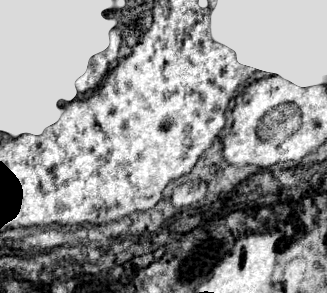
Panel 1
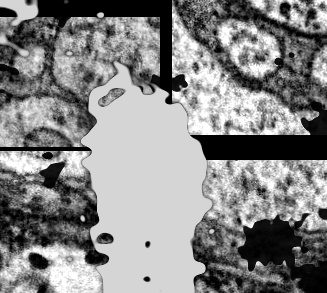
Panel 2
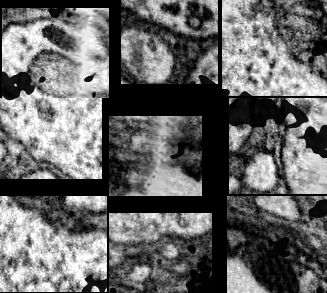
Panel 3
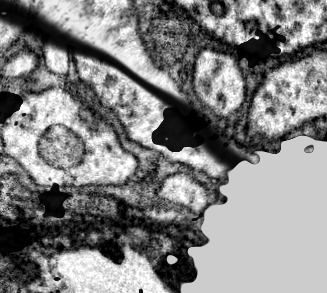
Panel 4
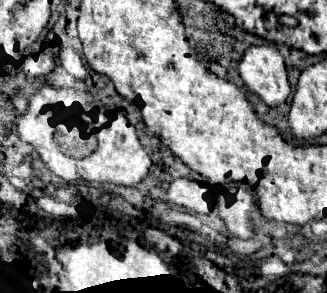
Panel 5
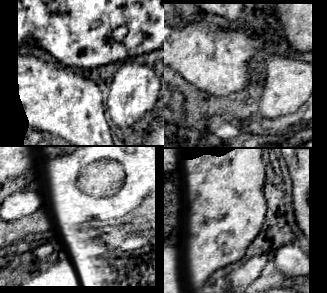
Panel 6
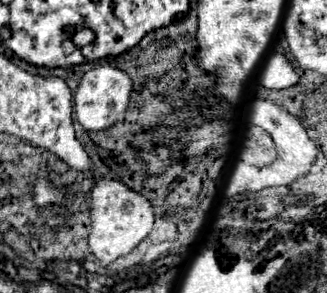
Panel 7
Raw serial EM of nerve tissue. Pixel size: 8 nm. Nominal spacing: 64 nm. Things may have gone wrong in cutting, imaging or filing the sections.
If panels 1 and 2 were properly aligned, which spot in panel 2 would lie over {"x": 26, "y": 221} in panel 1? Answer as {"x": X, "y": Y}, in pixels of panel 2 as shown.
{"x": 323, "y": 226}

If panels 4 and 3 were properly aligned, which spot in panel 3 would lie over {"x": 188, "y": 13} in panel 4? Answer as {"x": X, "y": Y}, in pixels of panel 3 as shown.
{"x": 320, "y": 11}

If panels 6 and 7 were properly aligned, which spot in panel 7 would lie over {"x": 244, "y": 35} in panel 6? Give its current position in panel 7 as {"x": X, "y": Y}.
{"x": 82, "y": 176}

